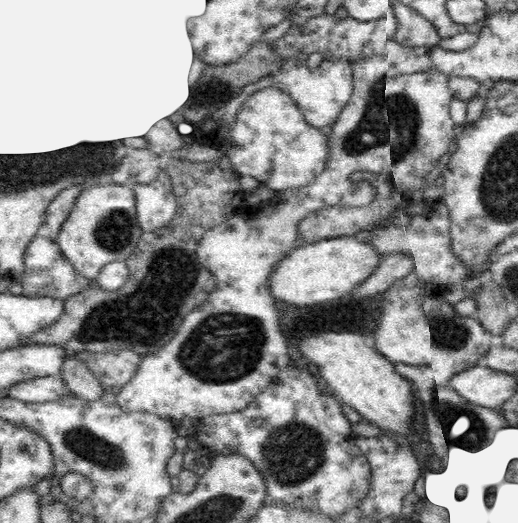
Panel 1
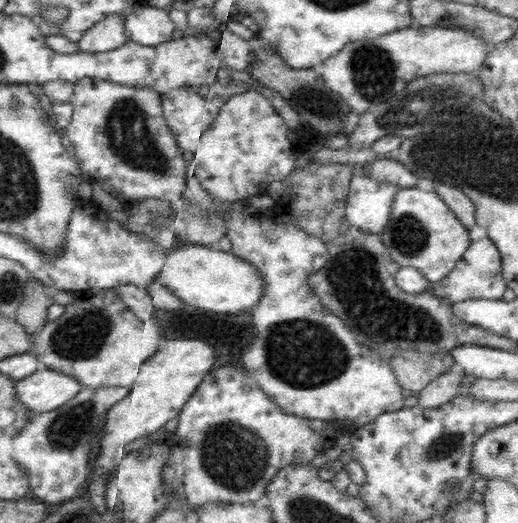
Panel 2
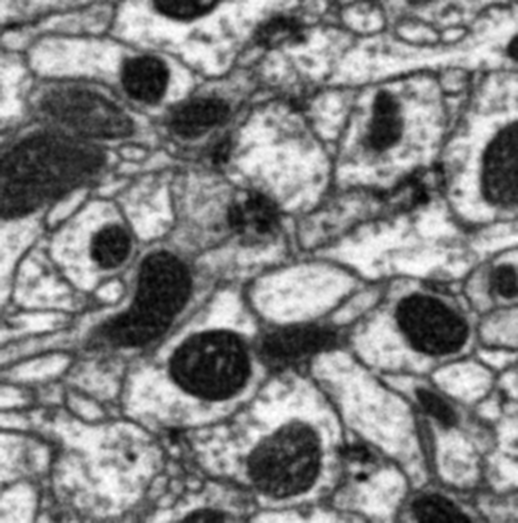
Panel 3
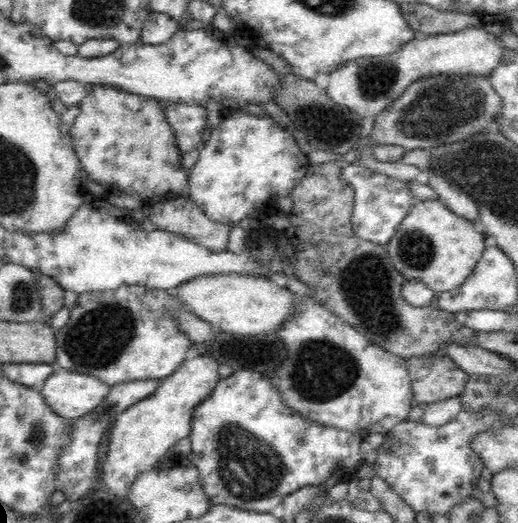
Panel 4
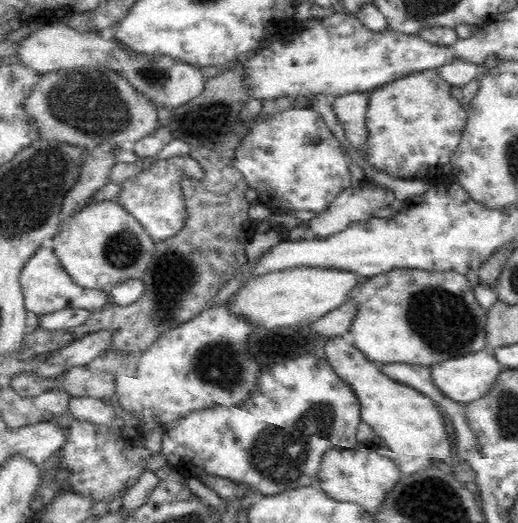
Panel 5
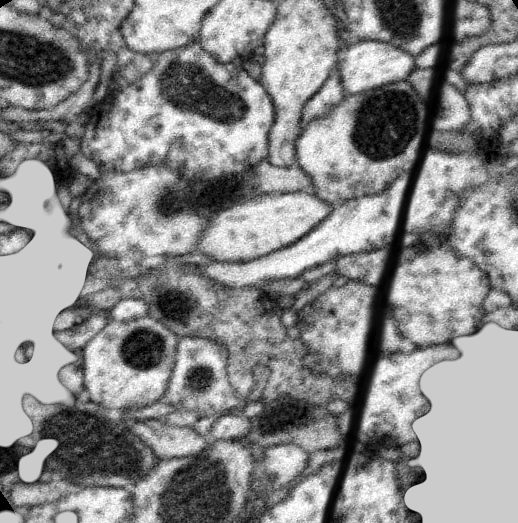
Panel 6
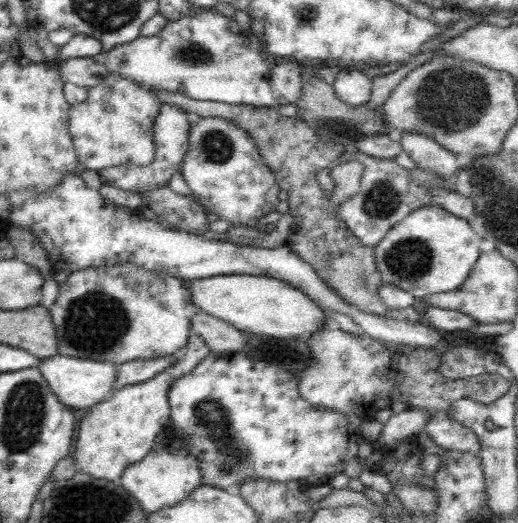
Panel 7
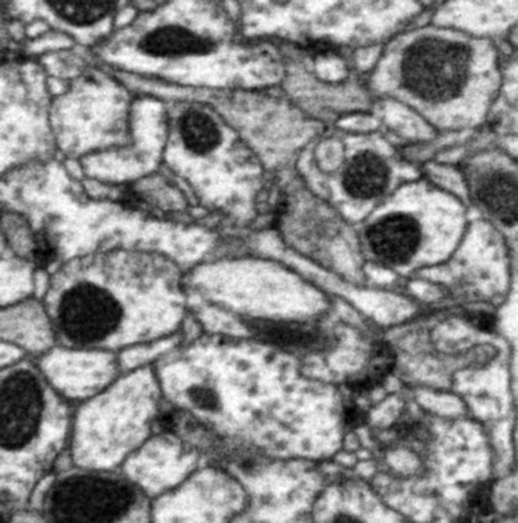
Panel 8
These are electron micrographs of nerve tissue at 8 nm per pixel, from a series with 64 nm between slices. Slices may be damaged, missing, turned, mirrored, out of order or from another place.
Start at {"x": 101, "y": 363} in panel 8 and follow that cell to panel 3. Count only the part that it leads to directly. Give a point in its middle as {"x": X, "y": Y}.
{"x": 467, "y": 381}

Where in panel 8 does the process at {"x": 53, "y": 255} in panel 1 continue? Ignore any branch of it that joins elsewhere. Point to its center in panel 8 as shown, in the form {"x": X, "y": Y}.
{"x": 478, "y": 270}

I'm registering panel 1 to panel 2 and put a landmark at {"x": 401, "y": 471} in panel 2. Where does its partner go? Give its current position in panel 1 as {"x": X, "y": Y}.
{"x": 125, "y": 468}

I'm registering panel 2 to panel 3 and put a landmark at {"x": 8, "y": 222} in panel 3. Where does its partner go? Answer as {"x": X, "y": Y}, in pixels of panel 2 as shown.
{"x": 511, "y": 212}

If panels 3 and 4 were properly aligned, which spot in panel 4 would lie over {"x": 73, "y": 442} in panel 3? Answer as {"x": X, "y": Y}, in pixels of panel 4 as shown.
{"x": 460, "y": 441}

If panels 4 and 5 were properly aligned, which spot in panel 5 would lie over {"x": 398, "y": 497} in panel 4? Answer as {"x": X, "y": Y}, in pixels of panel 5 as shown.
{"x": 133, "y": 489}

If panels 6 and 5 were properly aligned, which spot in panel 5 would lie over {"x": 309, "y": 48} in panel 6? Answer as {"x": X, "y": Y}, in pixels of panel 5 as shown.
{"x": 419, "y": 421}

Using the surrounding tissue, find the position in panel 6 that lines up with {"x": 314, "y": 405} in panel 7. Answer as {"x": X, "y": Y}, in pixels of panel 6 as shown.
{"x": 146, "y": 171}

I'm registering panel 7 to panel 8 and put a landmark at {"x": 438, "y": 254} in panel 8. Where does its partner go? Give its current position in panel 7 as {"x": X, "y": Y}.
{"x": 450, "y": 281}

